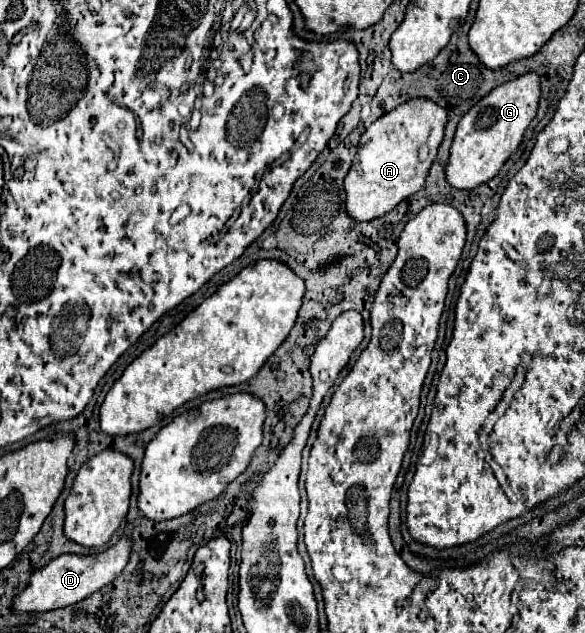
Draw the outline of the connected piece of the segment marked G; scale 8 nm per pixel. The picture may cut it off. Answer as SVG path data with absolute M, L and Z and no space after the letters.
M526 73L514 81L508 81L480 99L456 127L450 157L444 169L448 185L452 185L454 189L474 189L490 181L520 145L526 127L536 117L538 99L540 79L536 77L536 73Z

